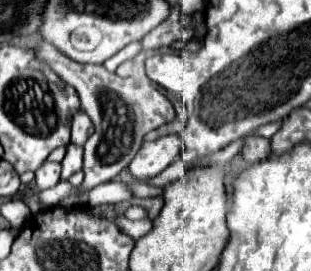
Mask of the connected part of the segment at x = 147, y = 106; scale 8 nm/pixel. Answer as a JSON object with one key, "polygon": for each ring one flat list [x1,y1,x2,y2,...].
{"polygon":[[47,42,37,44,39,56,67,82,71,84,79,98,81,98,81,108,89,114,89,118,95,124,93,136,85,142,85,160,83,160,83,172,85,180,78,188,72,187,69,181,60,181,53,188,39,193,41,202,45,207,56,206,59,202,71,194,84,192,99,186,103,182,113,180,127,164,131,158,137,154,137,150,143,144,143,136,149,130,155,130,163,124,169,124,177,118,177,112,173,104,169,102,167,96,163,96,153,82,147,76,129,76,129,78,119,78,117,74,107,72,103,66,83,66]]}

